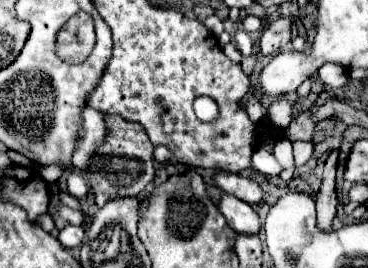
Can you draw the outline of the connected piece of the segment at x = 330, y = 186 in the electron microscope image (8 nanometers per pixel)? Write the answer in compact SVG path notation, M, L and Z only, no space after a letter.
M338 148L332 150L326 158L324 164L324 178L322 178L322 188L318 192L318 200L316 200L316 210L318 210L318 226L322 230L332 228L332 220L336 216L336 206L338 206L338 198L336 198L336 166L338 166Z

